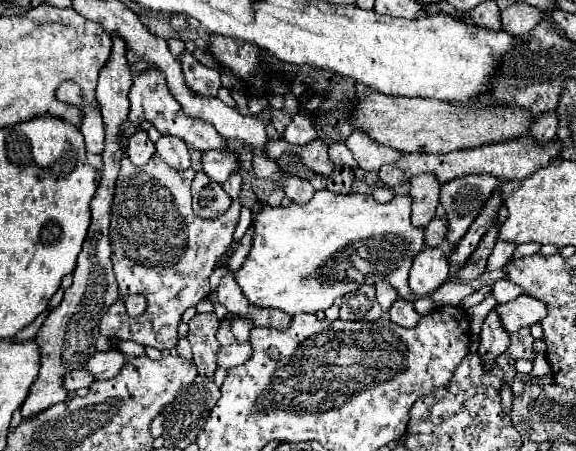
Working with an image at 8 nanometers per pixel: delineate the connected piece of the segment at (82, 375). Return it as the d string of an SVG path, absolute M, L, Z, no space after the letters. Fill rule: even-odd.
M80 370L64 376L64 386L68 392L76 392L78 388L88 388L92 382L94 382L94 376L88 370Z

